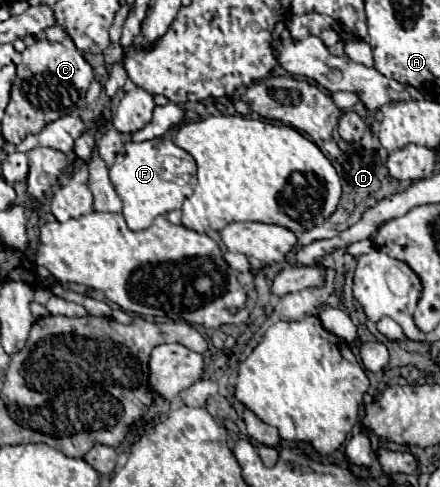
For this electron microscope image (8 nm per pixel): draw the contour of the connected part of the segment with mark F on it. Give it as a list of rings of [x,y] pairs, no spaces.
[[[168,137],[140,143],[128,141],[118,151],[116,161],[110,167],[110,181],[124,203],[122,213],[128,227],[132,231],[140,231],[148,229],[158,215],[166,215],[168,211],[182,207],[182,201],[196,185],[196,163]]]

